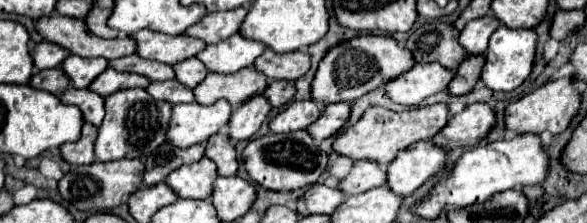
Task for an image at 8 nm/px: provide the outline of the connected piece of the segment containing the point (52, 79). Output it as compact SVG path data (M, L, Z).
M49 68L49 70L41 70L41 72L35 72L29 80L29 86L31 88L41 88L45 92L51 92L55 96L61 96L67 88L69 88L69 78L65 76L63 70L57 68Z

